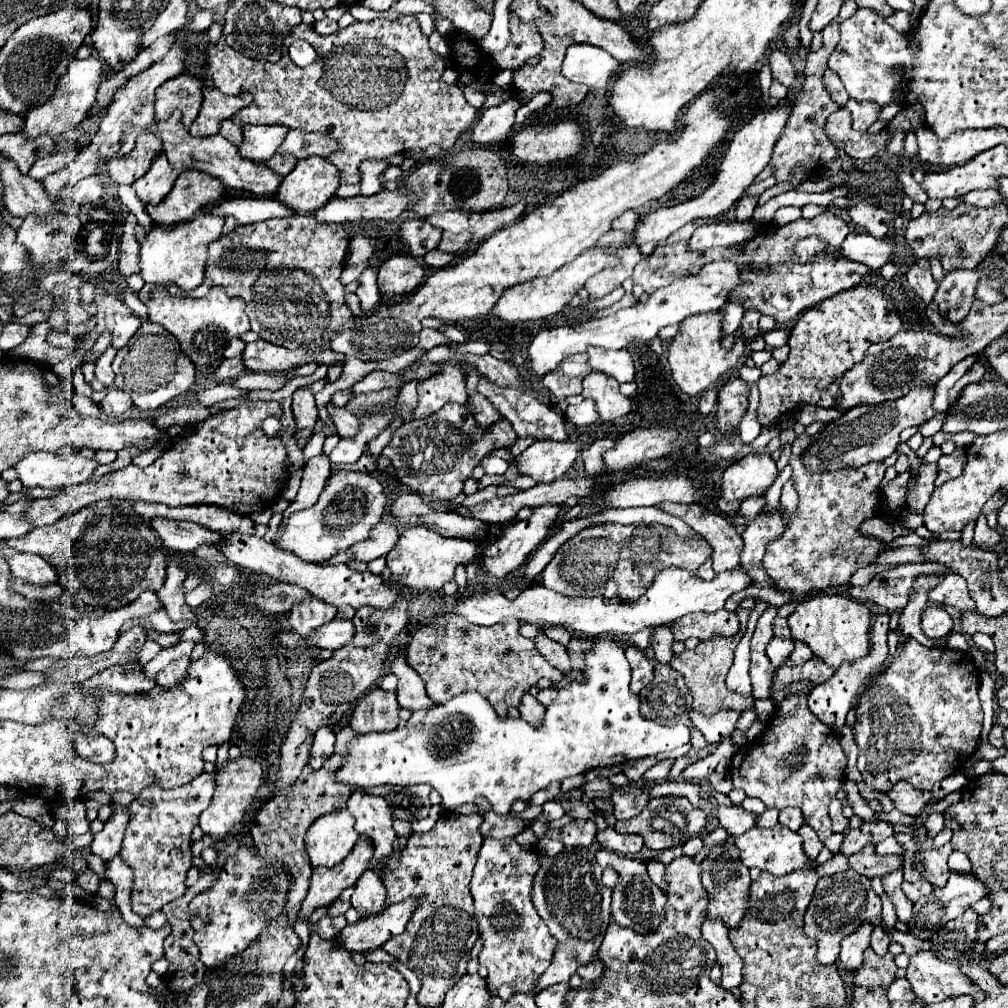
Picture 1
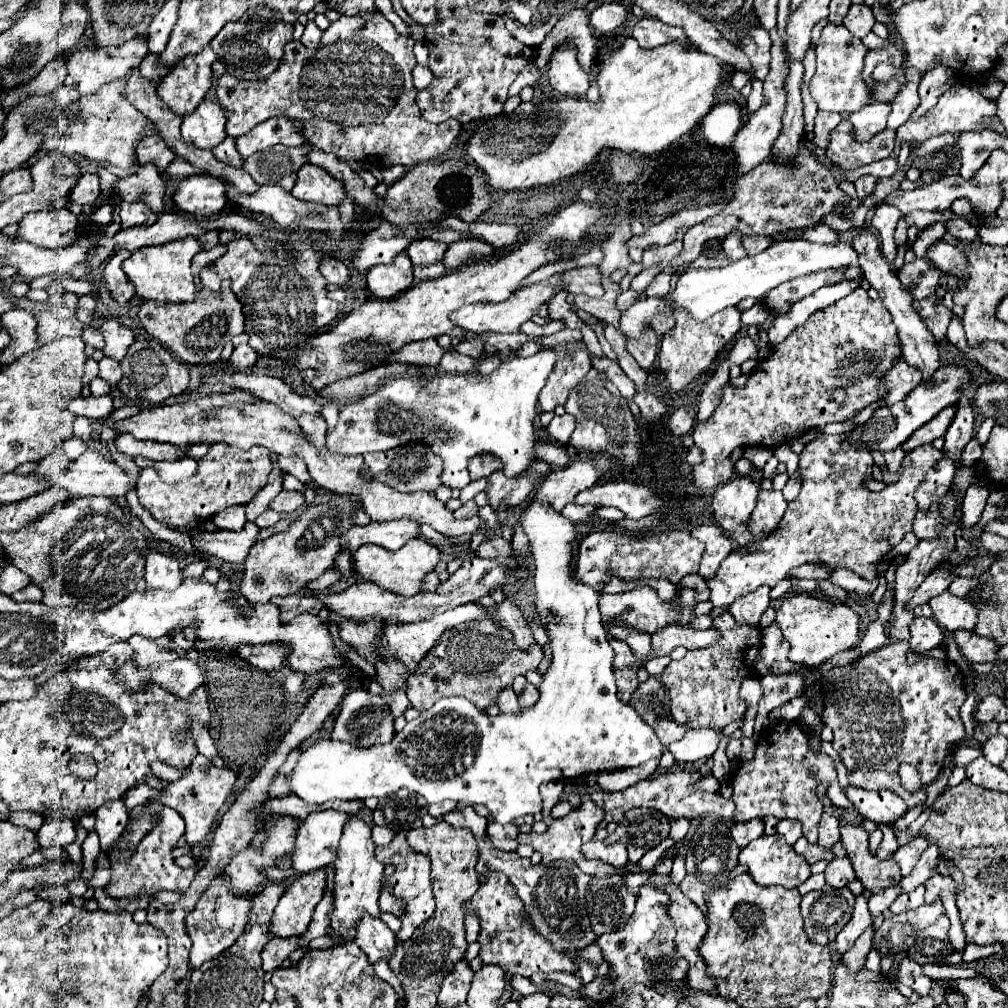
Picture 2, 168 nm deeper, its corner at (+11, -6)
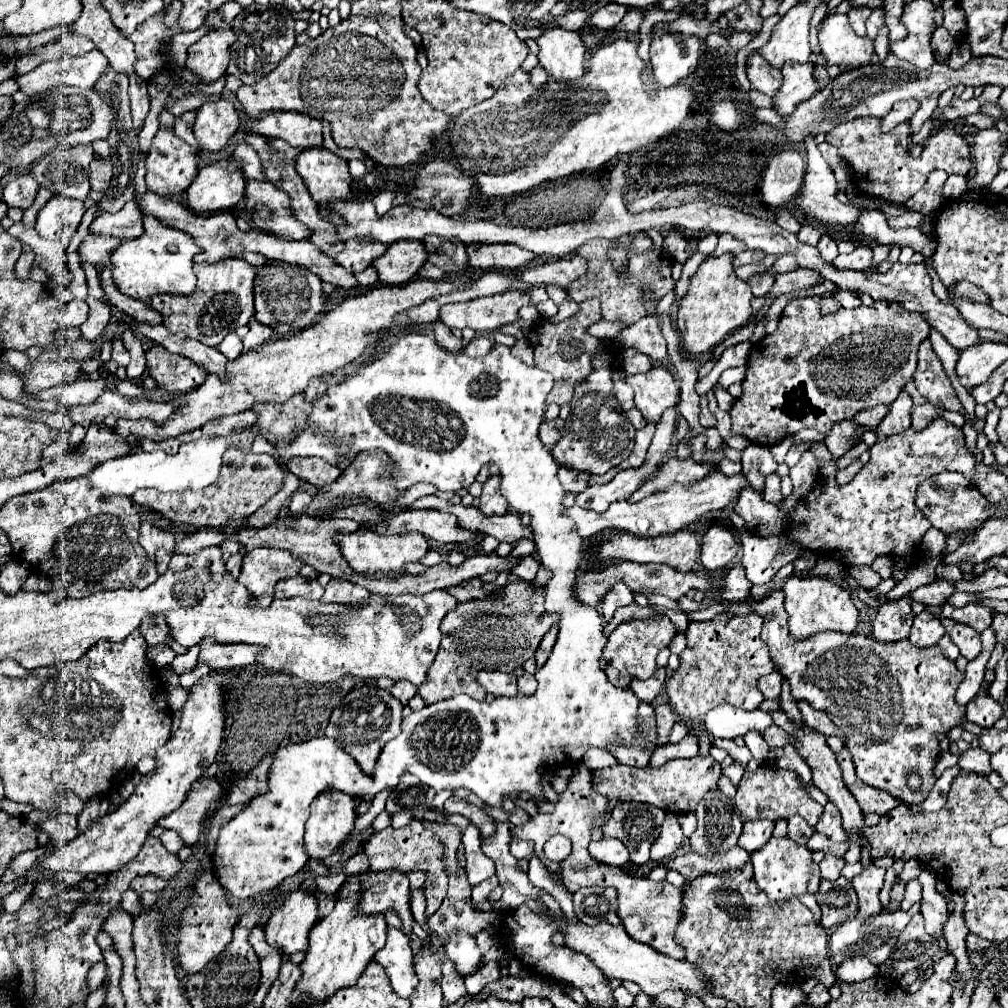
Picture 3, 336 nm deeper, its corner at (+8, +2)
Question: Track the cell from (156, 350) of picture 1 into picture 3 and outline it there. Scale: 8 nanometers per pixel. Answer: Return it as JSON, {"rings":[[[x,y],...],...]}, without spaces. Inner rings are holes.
{"rings":[[[151,346],[147,352],[149,376],[153,376],[161,390],[171,394],[185,394],[205,382],[209,376],[203,366],[185,356],[171,354],[163,346]]]}

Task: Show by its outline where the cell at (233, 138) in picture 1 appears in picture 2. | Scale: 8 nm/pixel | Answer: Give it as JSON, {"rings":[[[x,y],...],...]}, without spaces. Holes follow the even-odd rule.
{"rings":[[[226,138],[224,142],[220,142],[216,148],[212,148],[212,154],[218,158],[218,160],[222,160],[222,162],[226,162],[226,164],[230,164],[230,166],[234,166],[234,168],[242,168],[242,160],[240,160],[240,154],[236,152],[236,148],[234,148],[234,138]]]}

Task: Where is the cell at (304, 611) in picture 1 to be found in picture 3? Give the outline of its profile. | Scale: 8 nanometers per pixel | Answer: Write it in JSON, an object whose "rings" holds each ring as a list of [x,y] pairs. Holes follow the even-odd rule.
{"rings":[[[303,576],[279,580],[275,586],[275,598],[293,598],[301,596],[307,600],[319,600],[323,596],[323,588],[317,580],[307,580]]]}

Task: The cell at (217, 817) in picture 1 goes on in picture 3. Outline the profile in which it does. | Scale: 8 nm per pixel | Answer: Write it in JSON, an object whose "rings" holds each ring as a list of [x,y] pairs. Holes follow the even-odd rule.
{"rings":[[[199,778],[187,792],[183,804],[169,816],[161,818],[159,826],[179,832],[185,846],[193,846],[201,832],[201,820],[207,818],[205,812],[209,812],[211,806],[221,800],[221,794],[223,788],[217,778]]]}

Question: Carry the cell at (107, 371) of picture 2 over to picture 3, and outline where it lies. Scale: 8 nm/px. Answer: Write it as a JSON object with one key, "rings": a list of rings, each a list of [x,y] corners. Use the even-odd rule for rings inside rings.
{"rings":[[[121,332],[115,334],[115,338],[113,338],[113,354],[111,354],[111,358],[113,358],[119,366],[127,366],[127,364],[129,364],[129,352],[127,352],[127,348],[125,348],[123,342],[121,342]]]}

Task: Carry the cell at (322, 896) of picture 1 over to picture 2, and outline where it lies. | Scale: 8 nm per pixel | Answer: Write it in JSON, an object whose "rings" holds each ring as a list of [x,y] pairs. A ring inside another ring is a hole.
{"rings":[[[326,868],[296,876],[280,898],[274,918],[272,934],[274,936],[300,936],[306,932],[316,904],[322,900],[326,888]]]}

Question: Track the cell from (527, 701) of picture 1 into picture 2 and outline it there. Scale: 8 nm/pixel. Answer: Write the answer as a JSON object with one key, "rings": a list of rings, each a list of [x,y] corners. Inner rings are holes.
{"rings":[[[512,688],[500,692],[500,696],[498,696],[498,708],[504,714],[518,714],[522,710],[520,704],[518,704],[518,696],[514,694]]]}

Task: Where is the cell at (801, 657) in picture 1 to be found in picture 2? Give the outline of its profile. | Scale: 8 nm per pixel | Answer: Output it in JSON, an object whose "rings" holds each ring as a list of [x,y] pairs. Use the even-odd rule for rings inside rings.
{"rings":[[[788,672],[788,674],[766,674],[760,678],[760,682],[764,686],[764,696],[760,700],[760,708],[758,708],[754,725],[754,732],[758,735],[770,724],[768,720],[770,710],[802,694],[804,680],[798,672]]]}

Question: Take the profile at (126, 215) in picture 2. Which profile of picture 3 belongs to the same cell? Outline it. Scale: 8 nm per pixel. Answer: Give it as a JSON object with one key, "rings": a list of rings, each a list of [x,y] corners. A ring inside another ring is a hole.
{"rings":[[[127,202],[125,208],[115,214],[105,212],[97,216],[89,230],[101,236],[115,236],[121,242],[127,242],[143,232],[143,214],[135,202]]]}

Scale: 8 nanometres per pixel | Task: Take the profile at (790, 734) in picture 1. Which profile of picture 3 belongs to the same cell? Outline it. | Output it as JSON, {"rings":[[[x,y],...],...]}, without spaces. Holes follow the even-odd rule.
{"rings":[[[763,766],[757,768],[757,772],[745,772],[741,784],[737,786],[737,794],[735,794],[735,804],[743,816],[743,820],[787,820],[789,816],[803,816],[811,826],[817,824],[823,806],[817,804],[805,790],[801,790],[799,784],[799,776],[797,772],[791,770],[779,770],[779,768],[771,768],[771,766]]]}

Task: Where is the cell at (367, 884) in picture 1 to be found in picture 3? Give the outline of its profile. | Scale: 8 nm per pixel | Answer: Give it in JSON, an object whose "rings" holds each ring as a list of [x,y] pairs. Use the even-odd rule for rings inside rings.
{"rings":[[[397,928],[387,930],[387,944],[377,952],[375,960],[385,968],[385,974],[391,980],[391,986],[399,998],[409,1000],[419,984],[413,968],[413,952],[409,938],[403,936]]]}

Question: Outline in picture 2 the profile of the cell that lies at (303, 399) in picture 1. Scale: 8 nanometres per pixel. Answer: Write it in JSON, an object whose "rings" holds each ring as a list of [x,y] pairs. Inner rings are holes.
{"rings":[[[278,456],[278,466],[284,472],[296,476],[300,482],[314,484],[314,480],[310,480],[310,476],[306,472],[306,464],[304,464],[304,460],[300,460],[300,456]]]}

